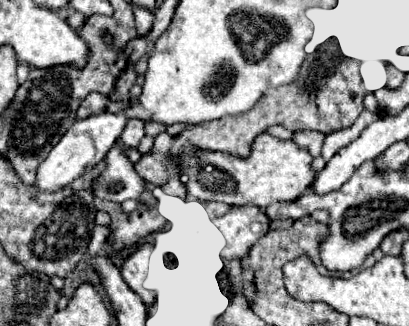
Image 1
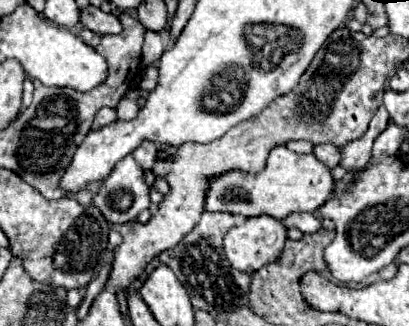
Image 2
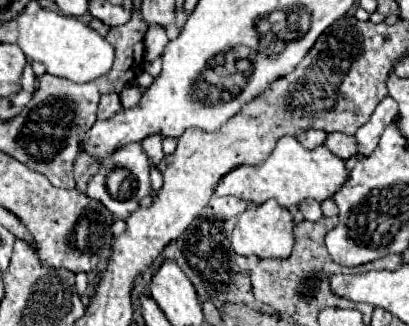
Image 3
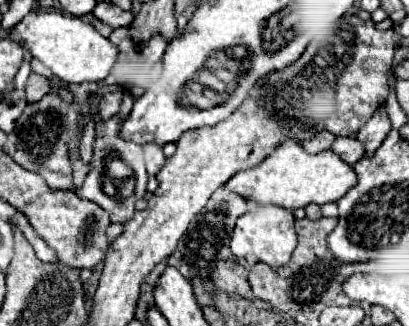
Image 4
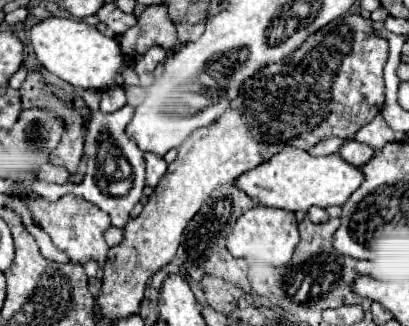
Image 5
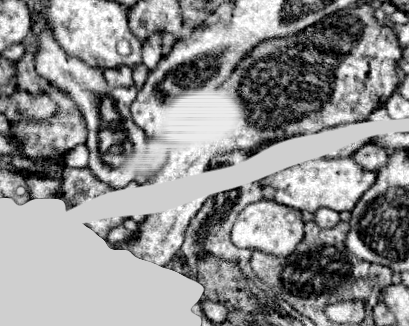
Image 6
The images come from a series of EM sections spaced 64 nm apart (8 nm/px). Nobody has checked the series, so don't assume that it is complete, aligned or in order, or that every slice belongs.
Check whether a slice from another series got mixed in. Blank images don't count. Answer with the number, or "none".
none

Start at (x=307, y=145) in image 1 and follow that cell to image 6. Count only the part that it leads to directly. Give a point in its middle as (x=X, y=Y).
(x=371, y=157)

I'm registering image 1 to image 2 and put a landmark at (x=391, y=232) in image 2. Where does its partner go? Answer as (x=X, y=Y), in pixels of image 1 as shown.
(x=377, y=225)

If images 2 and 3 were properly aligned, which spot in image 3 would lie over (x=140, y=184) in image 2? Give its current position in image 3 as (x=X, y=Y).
(x=145, y=171)

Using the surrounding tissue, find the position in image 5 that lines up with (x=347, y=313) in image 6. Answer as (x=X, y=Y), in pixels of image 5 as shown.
(x=345, y=311)

